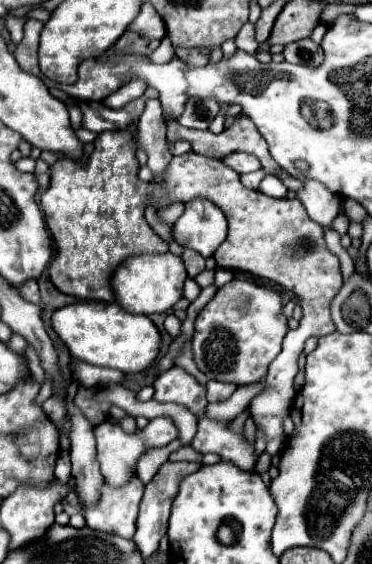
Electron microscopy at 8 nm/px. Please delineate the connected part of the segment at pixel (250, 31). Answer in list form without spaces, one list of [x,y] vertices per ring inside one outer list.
[[[246,23],[240,33],[236,35],[236,47],[240,51],[246,51],[246,53],[256,53],[258,51],[258,45],[256,45],[256,39],[254,39],[254,25],[252,23]]]

